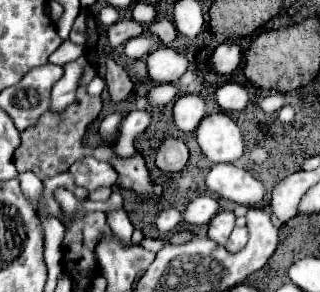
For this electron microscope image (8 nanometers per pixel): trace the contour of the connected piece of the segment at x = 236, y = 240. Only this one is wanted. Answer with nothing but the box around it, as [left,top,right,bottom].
[224,228,248,254]

